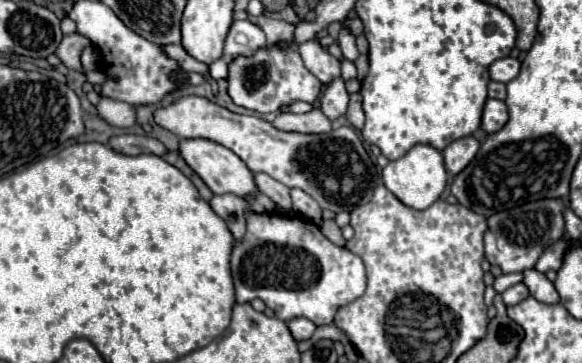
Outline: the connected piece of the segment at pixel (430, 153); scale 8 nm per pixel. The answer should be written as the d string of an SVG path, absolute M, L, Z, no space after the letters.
M416 144L408 154L404 154L402 158L388 162L388 166L382 172L384 184L386 188L406 206L416 208L416 210L424 210L430 204L434 204L440 194L446 188L446 180L448 180L448 172L444 166L444 158L442 152L428 146L428 144Z

